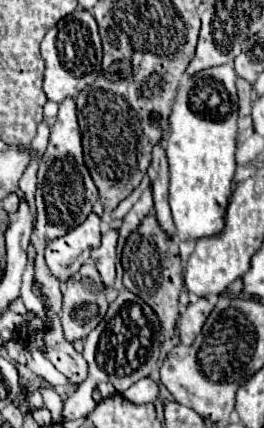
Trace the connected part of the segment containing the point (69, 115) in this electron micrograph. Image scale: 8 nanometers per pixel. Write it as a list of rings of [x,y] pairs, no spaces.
[[[67,98],[65,102],[59,104],[59,114],[55,118],[51,136],[49,136],[49,146],[47,152],[43,154],[39,162],[39,174],[37,174],[37,224],[31,236],[31,242],[35,244],[39,256],[35,258],[35,280],[43,284],[43,292],[49,296],[49,306],[59,312],[61,310],[61,284],[57,278],[53,278],[43,262],[43,250],[45,242],[51,242],[53,238],[67,234],[71,228],[79,226],[85,222],[89,212],[93,210],[93,204],[99,198],[99,190],[95,182],[91,180],[91,174],[85,166],[83,160],[83,150],[81,150],[81,132],[77,124],[77,114],[75,114],[75,102]]]

